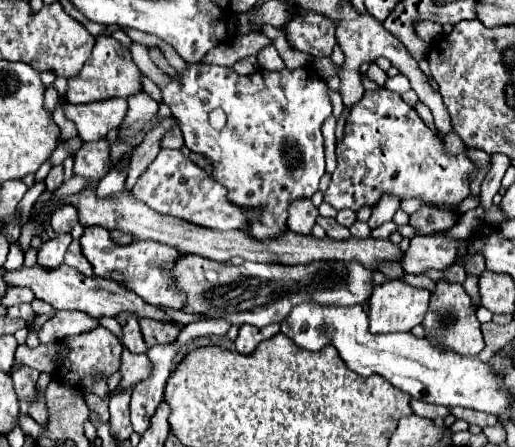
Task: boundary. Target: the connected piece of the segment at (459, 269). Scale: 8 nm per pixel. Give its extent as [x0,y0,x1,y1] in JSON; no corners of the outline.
[426,263,466,284]

